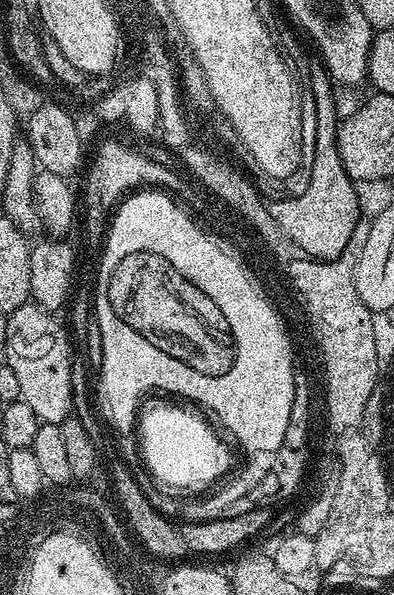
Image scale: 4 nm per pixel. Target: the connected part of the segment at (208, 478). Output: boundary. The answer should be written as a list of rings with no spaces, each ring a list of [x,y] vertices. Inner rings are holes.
[[[171,405],[151,408],[140,416],[140,433],[144,466],[154,480],[169,487],[201,491],[221,478],[231,465],[228,447],[199,416],[185,409]]]

